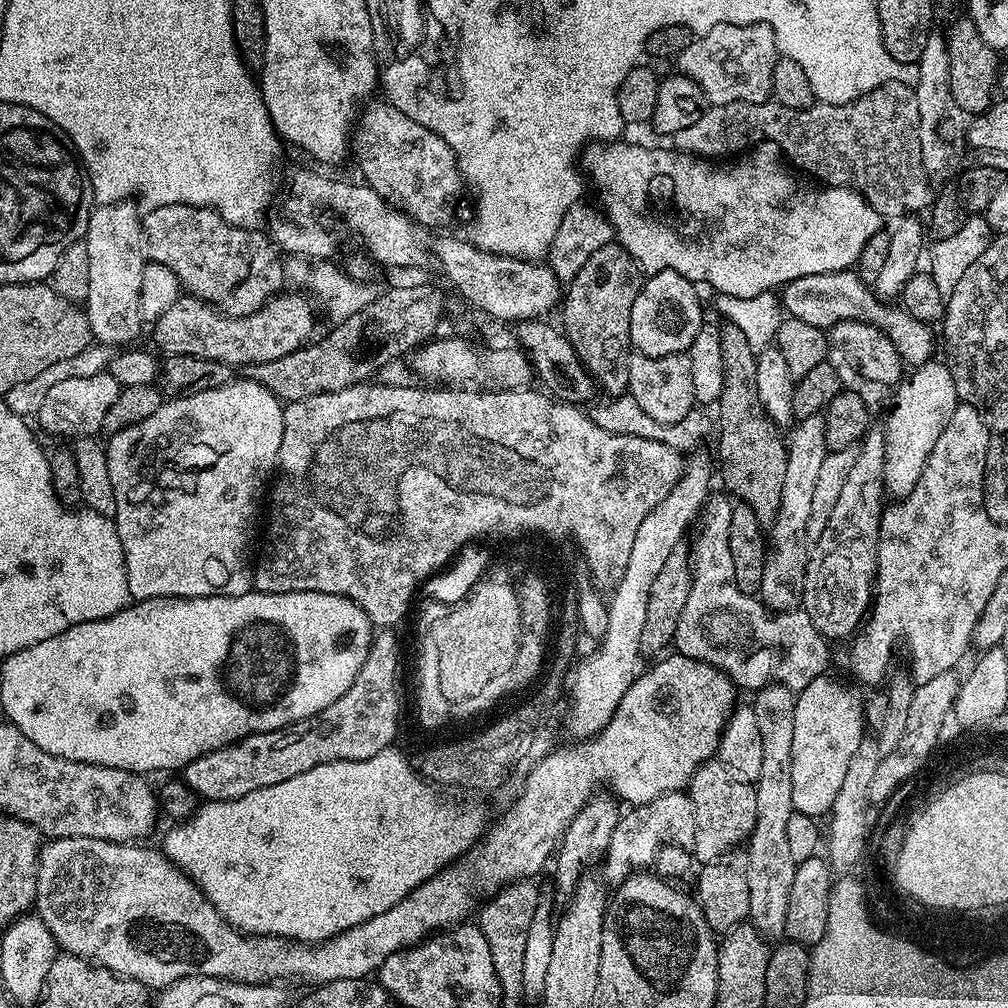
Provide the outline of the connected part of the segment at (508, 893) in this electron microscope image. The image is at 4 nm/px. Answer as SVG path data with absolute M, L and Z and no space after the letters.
M532 880L508 884L499 892L489 895L478 908L478 916L480 912L478 927L482 930L486 942L490 942L490 958L494 960L494 974L498 976L505 1005L521 1003L524 994L522 957L526 950L526 934L530 931L530 918L534 918L534 910L542 902L542 896L534 885Z

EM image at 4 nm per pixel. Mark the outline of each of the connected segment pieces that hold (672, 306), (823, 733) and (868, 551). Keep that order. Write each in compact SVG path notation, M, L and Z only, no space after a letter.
M674 270L654 272L645 279L630 310L630 338L639 355L662 358L679 352L687 353L694 338L698 338L698 330L706 324L704 308L696 291L698 288L693 281Z
M825 674L814 678L810 686L806 686L796 697L794 706L794 762L790 762L790 775L794 782L792 807L797 812L813 818L831 813L834 798L838 798L838 790L850 767L850 758L858 754L858 746L864 741L866 725L864 722L865 697L860 697L859 687L851 688L848 684L839 684Z
M869 427L858 447L858 462L854 462L842 485L842 495L830 514L830 522L826 522L822 538L811 545L804 579L802 610L810 614L810 622L814 622L816 629L832 642L847 641L857 635L871 609L876 582L880 516L886 507L886 438L883 427Z

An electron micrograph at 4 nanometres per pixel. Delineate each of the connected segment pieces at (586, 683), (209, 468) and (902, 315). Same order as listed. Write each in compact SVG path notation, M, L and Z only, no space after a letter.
M692 454L687 457L684 474L678 478L678 482L674 486L674 490L670 490L670 494L666 494L666 498L662 498L662 502L657 508L652 510L650 514L642 520L642 526L638 526L638 534L634 534L634 546L630 546L630 558L626 562L626 566L619 573L618 579L615 581L616 593L612 596L612 601L608 604L608 617L604 620L604 637L600 640L600 645L597 646L596 652L592 652L580 665L577 663L575 667L571 669L570 672L570 684L572 680L572 689L568 692L568 713L564 716L564 728L569 732L570 735L574 736L577 741L586 740L590 736L596 735L597 732L601 732L606 726L606 722L610 722L610 718L614 714L614 710L618 710L618 702L622 702L622 694L626 694L626 690L630 690L630 686L636 681L638 673L641 671L642 665L640 665L640 660L642 661L641 651L640 651L640 639L642 638L642 626L646 624L646 602L650 602L650 586L654 586L654 578L658 578L658 574L662 571L662 566L666 563L666 558L670 558L670 554L674 554L676 548L681 547L684 535L688 532L688 527L692 524L692 519L696 516L696 511L703 509L705 507L706 501L710 495L710 489L708 487L712 484L712 476L714 480L714 464L711 459L707 460L704 456L696 456L700 454Z
M234 378L226 386L218 386L214 390L202 390L202 394L190 394L189 396L178 396L169 399L167 402L161 403L158 410L154 410L154 414L150 414L150 418L146 418L146 422L138 422L138 426L130 426L121 432L115 432L107 437L106 451L108 454L108 469L110 470L110 486L114 486L114 502L116 503L116 529L118 530L118 538L122 542L122 550L126 558L126 574L128 575L128 585L130 586L130 594L132 600L149 600L150 598L162 598L163 596L241 596L247 592L253 591L252 574L254 571L253 553L248 553L252 548L252 535L256 532L256 519L261 519L262 504L260 508L260 499L265 499L266 485L269 483L270 477L277 471L280 463L280 451L282 450L282 430L284 429L284 404L274 394L270 394L270 390L266 390L266 386L262 386L253 380L243 378Z
M852 270L830 271L826 274L804 275L781 289L781 307L794 320L807 322L825 330L840 321L860 320L882 330L891 341L905 365L920 367L931 361L934 350L933 329L905 312L879 299L875 291L868 287L860 276Z

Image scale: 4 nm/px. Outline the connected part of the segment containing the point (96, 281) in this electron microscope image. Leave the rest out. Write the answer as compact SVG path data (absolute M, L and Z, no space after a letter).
M121 202L93 207L92 216L88 219L88 233L82 242L86 246L86 254L90 254L90 294L86 311L93 341L110 344L116 350L135 345L142 325L140 295L146 263L144 225L137 205Z

